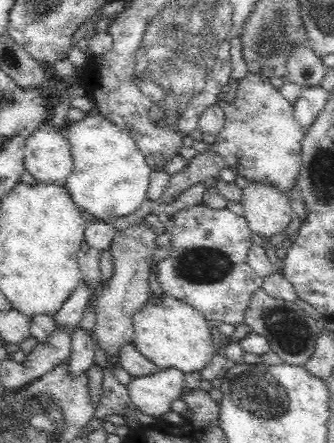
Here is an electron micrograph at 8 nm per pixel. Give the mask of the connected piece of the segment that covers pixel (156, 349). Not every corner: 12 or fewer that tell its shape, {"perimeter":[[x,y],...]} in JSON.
{"perimeter":[[151,292],[132,341],[159,370],[197,373],[212,331],[186,302]]}

